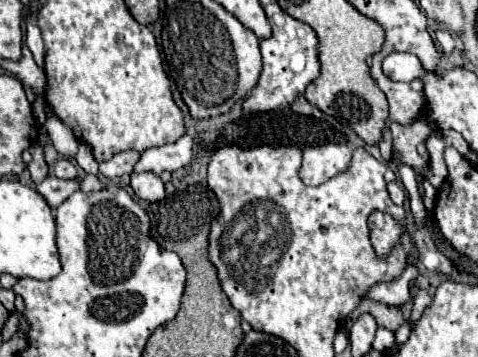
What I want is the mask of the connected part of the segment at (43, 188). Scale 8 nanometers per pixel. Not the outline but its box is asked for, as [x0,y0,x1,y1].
[35,175,79,209]

